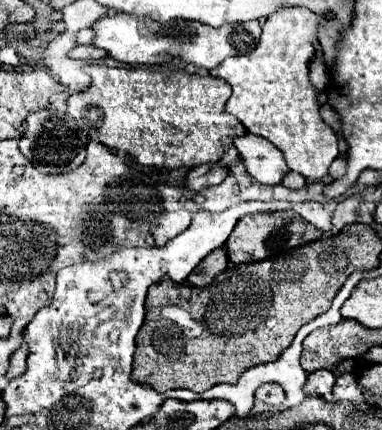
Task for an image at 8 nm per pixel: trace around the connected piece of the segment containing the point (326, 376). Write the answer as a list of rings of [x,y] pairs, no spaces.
[[[317,370],[309,374],[309,380],[305,384],[305,392],[309,396],[329,396],[335,384],[335,376],[329,370]]]

